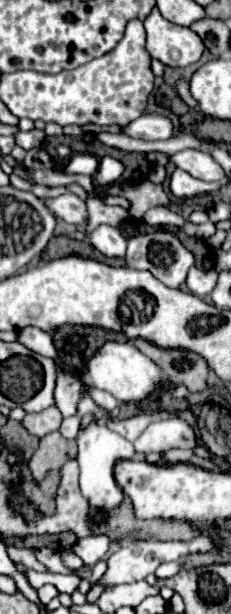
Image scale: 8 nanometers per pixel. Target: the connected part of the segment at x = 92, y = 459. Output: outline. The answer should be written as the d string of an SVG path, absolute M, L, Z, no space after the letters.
M90 425L78 433L76 461L80 465L80 493L86 497L92 511L112 511L122 503L124 493L114 479L114 465L120 459L132 459L134 453L136 451L132 443L122 435L110 431L106 425Z

